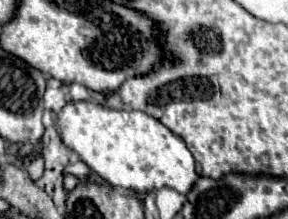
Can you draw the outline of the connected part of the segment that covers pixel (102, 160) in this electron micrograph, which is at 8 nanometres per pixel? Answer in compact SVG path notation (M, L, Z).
M92 101L66 103L58 113L62 141L110 185L130 191L170 187L186 195L198 179L194 157L184 139L142 111L116 111Z

